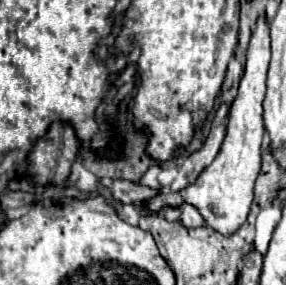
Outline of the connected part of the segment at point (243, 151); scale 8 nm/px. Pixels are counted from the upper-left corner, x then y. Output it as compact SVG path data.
M262 16L254 28L248 54L246 54L246 70L240 80L238 96L230 108L228 114L228 130L226 138L222 142L222 148L214 162L198 176L194 186L186 188L186 192L162 192L162 200L170 200L170 204L180 206L182 202L194 204L206 224L220 232L222 236L234 234L244 222L250 212L252 204L252 188L254 180L260 172L260 146L262 138L266 134L262 124L262 100L266 94L266 70L270 62L270 32L268 32L268 20Z

